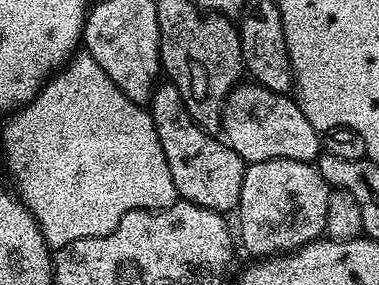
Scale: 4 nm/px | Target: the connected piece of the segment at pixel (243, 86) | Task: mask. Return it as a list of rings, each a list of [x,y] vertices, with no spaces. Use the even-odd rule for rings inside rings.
[[[240,82],[228,94],[227,103],[223,106],[221,136],[242,158],[244,165],[270,160],[315,162],[321,155],[320,129],[313,127],[309,118],[305,118],[298,99],[262,88],[254,82]]]

